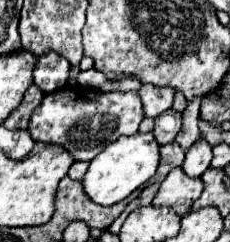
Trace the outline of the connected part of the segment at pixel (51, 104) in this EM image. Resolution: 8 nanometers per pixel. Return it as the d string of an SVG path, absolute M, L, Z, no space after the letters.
M60 88L46 94L40 108L30 118L30 134L34 140L56 142L66 146L74 160L92 160L106 142L114 142L122 134L138 132L144 118L138 92L98 92L90 88Z

